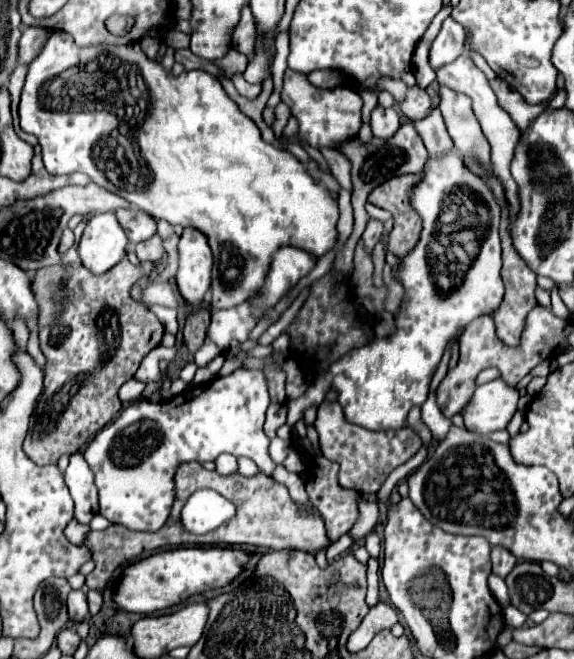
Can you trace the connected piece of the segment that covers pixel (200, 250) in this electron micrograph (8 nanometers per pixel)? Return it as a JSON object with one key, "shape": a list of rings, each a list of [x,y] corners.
{"shape":[[[192,226],[184,228],[184,234],[178,244],[180,252],[180,268],[176,274],[176,284],[180,294],[190,302],[202,302],[206,292],[210,290],[212,280],[212,250],[208,246],[208,238]]]}

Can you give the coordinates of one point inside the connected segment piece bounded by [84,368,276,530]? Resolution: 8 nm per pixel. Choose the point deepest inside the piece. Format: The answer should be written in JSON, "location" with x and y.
{"location":[226,415]}

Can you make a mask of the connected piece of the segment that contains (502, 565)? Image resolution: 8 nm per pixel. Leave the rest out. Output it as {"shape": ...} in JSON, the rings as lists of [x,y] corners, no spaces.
{"shape":[[[502,546],[492,548],[492,572],[498,576],[506,576],[516,566],[516,556]]]}

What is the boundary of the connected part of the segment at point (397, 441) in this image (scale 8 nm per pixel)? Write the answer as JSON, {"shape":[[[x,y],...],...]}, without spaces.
{"shape":[[[324,400],[318,408],[318,418],[314,428],[320,438],[320,448],[324,456],[332,462],[340,464],[338,482],[344,488],[354,488],[358,492],[378,492],[388,474],[400,464],[408,462],[420,448],[422,440],[410,428],[386,430],[386,432],[370,432],[360,426],[352,426],[344,420],[344,412],[338,402]]]}

